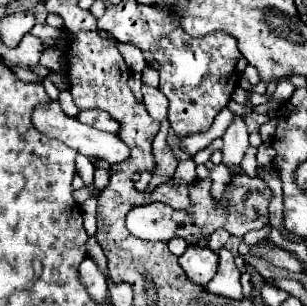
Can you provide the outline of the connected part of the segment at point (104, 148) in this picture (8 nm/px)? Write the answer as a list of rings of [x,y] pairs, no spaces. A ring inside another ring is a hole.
[[[50,100],[50,102],[42,104],[42,106],[36,106],[34,112],[32,112],[32,122],[34,122],[34,128],[36,128],[38,132],[42,132],[42,134],[46,134],[46,136],[50,136],[50,138],[58,138],[58,140],[62,140],[66,146],[70,146],[70,148],[74,148],[74,150],[78,150],[80,154],[86,154],[86,156],[90,156],[90,158],[92,158],[92,156],[98,156],[98,158],[104,158],[104,160],[110,162],[110,164],[116,164],[116,162],[126,160],[128,154],[130,154],[128,146],[118,138],[118,134],[102,132],[102,130],[96,130],[96,128],[92,128],[92,126],[86,126],[86,124],[78,122],[76,118],[68,116],[68,114],[60,108],[60,104],[58,104],[56,100]]]

